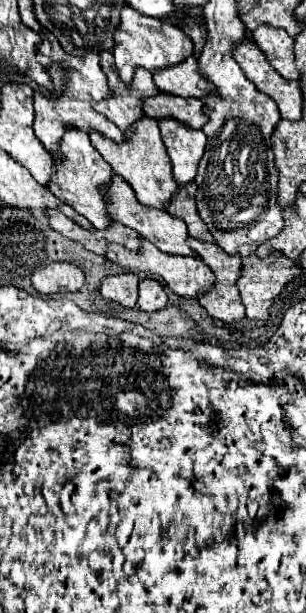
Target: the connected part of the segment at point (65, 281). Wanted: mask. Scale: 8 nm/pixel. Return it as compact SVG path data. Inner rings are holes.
M55 262L35 270L35 274L31 276L31 284L43 296L57 292L79 292L85 284L85 276L77 266Z

